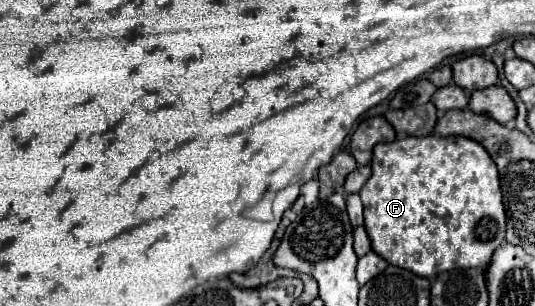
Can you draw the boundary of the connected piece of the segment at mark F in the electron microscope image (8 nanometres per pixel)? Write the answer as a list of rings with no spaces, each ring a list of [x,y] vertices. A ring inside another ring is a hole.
[[[404,137],[392,143],[378,143],[374,147],[374,157],[372,157],[372,175],[366,181],[364,189],[360,191],[360,199],[364,203],[364,227],[368,231],[368,237],[372,241],[372,249],[386,259],[390,265],[396,265],[400,269],[408,269],[420,277],[426,279],[436,279],[438,273],[452,271],[456,267],[480,267],[486,269],[490,265],[492,253],[504,243],[504,233],[506,233],[506,213],[502,205],[502,191],[500,191],[500,179],[498,179],[498,169],[496,163],[490,159],[490,155],[480,147],[480,143],[468,139],[468,137]]]

